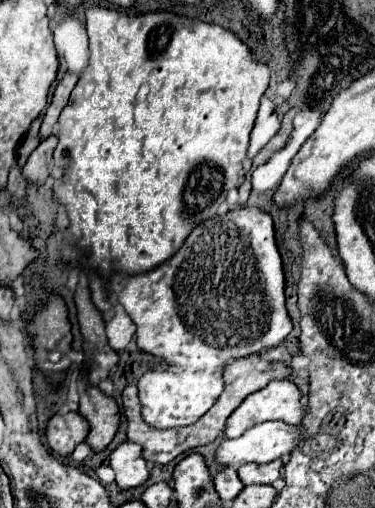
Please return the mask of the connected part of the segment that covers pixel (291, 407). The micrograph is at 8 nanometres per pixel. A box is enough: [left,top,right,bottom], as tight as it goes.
[224,380,308,438]

